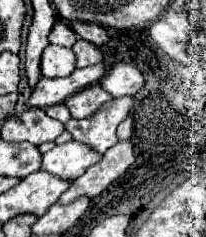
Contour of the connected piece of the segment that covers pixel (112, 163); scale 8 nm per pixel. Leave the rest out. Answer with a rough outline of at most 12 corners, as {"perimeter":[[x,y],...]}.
{"perimeter":[[120,140],[60,196],[94,198],[134,164],[134,144]]}

